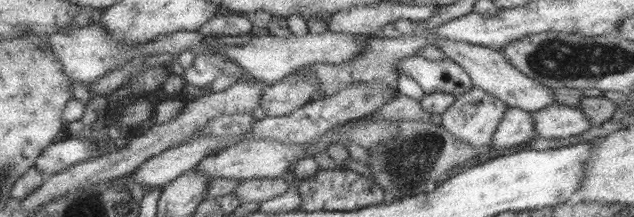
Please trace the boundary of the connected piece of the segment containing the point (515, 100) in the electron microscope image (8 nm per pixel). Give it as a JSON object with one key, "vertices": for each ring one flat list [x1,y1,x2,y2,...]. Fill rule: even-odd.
{"vertices":[[429,36,429,39,434,45,438,45,448,58,457,62,469,74,473,87,481,88,493,94,507,106,534,112,555,103,553,90,549,86,536,82,536,80,512,66,501,50,466,42,456,42,447,38,442,40,439,36]]}

